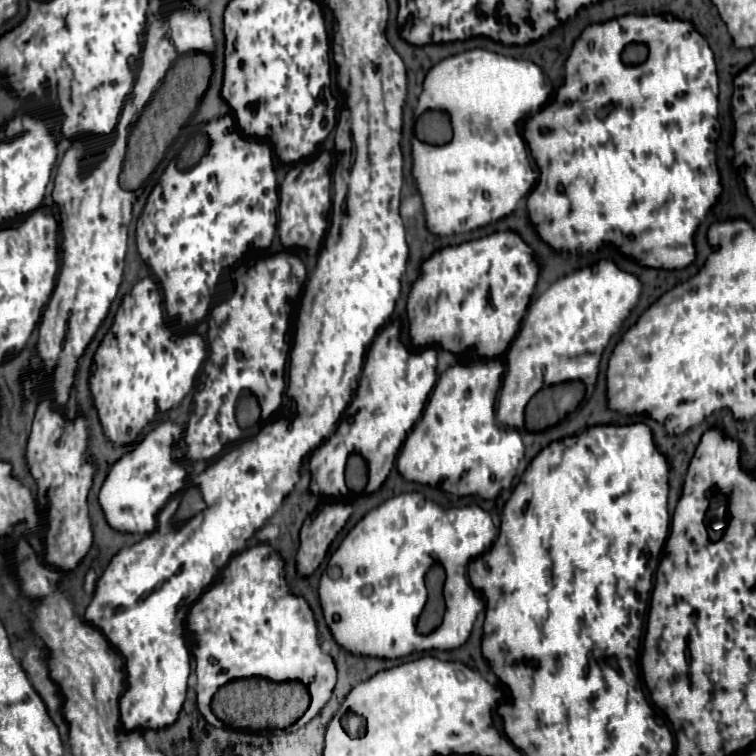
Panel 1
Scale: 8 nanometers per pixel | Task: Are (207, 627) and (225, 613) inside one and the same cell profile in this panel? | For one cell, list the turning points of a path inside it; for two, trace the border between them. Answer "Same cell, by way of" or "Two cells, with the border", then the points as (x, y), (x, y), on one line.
Same cell, by way of (217, 620)

